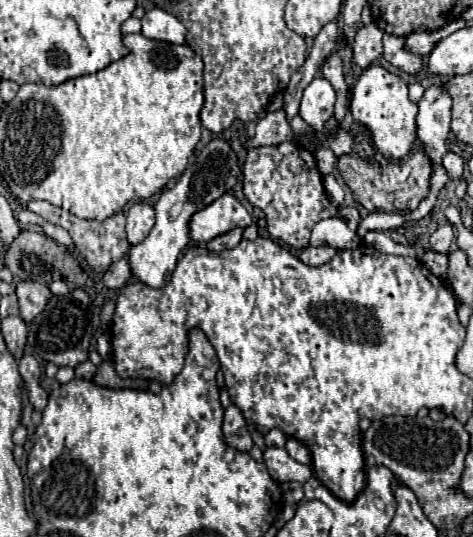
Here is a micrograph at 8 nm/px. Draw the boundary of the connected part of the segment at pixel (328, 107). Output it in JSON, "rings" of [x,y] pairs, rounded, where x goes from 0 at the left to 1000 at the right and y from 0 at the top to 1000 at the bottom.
{"rings":[[[672,142],[643,168],[638,194],[634,194],[634,216],[655,238],[681,242],[681,235],[706,212],[706,190],[710,190],[710,171],[702,156],[689,145]]]}

